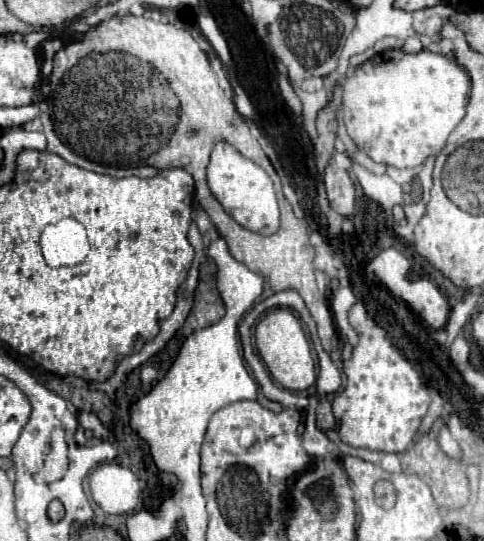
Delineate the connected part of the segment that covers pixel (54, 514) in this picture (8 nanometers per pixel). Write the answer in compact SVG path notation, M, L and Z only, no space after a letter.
M53 500L53 502L49 504L49 508L47 508L47 516L49 516L51 522L59 522L59 520L65 516L63 504L61 504L59 500Z

